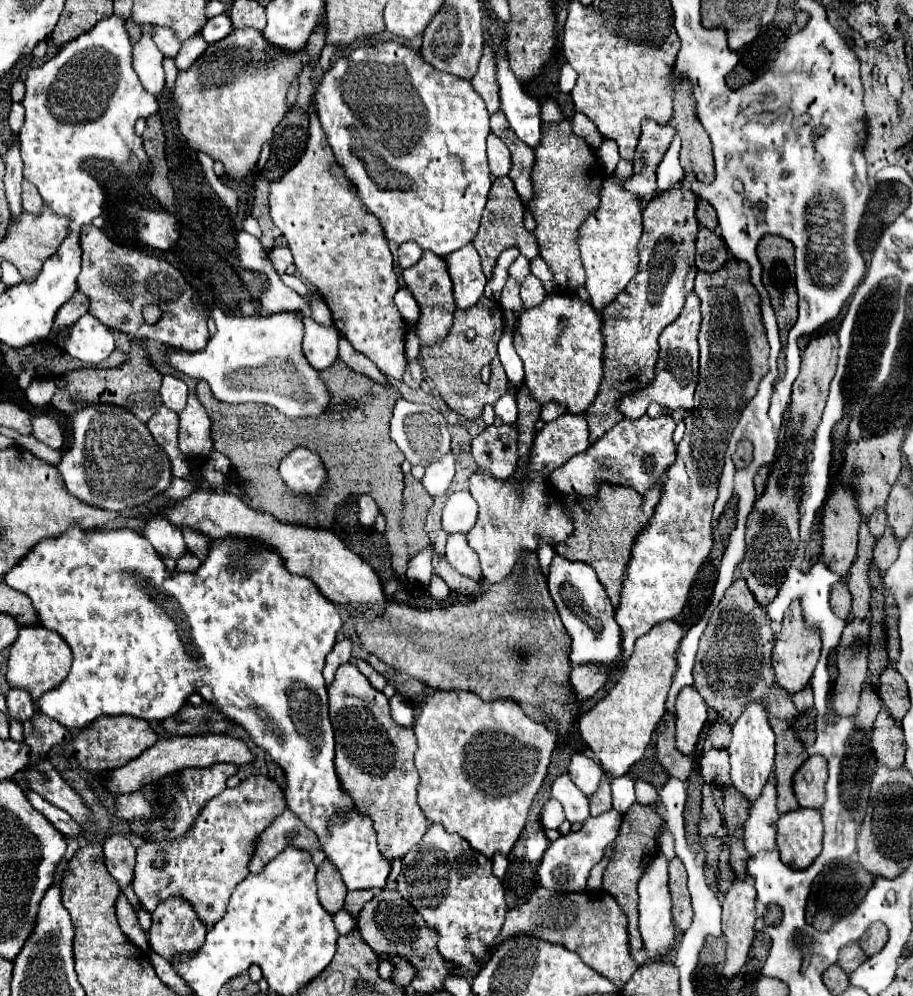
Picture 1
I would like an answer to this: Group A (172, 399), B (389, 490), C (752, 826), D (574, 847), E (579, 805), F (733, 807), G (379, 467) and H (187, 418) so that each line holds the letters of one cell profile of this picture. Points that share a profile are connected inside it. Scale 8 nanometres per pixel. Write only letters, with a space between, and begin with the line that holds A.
A
B G
C
D
E
F
H

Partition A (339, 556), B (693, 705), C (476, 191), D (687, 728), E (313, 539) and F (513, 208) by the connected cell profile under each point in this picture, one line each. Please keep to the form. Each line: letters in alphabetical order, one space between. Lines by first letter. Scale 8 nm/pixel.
A E
B D
C
F

